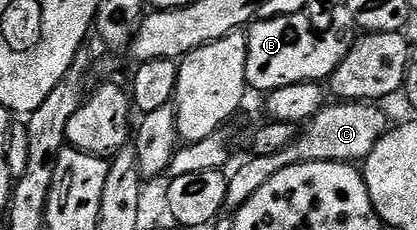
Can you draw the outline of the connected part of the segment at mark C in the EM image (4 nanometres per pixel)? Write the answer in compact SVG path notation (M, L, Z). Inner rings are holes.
M335 102L325 106L305 127L296 135L295 140L281 154L265 154L264 156L252 155L235 173L230 173L227 182L226 207L238 210L245 201L253 198L273 174L281 174L294 164L308 164L322 160L337 160L340 162L362 162L367 155L377 146L377 142L389 130L387 116L382 112L380 105L375 102Z

